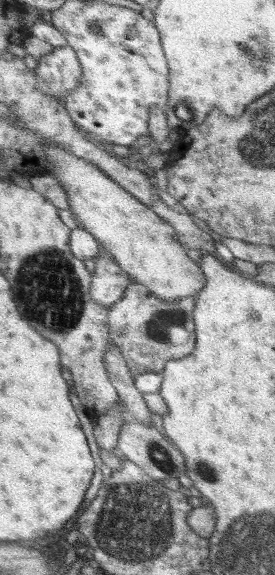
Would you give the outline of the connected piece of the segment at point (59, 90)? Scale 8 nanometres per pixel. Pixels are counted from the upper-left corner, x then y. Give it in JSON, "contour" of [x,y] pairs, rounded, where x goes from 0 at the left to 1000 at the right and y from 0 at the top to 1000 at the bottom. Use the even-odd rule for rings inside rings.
{"contour":[[[255,78],[196,82],[185,92],[156,96],[135,106],[135,118],[120,120],[135,155],[193,167],[207,176],[287,148],[298,117]]]}

